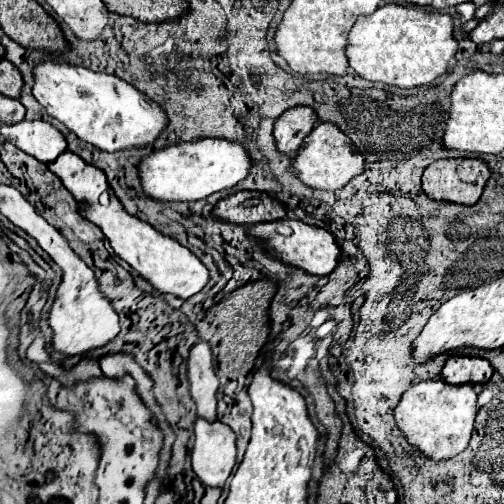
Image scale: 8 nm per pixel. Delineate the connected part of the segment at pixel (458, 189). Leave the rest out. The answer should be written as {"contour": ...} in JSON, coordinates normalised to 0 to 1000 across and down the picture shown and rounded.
{"contour":[[[873,313],[837,349],[837,377],[861,397],[944,405],[976,337],[952,313]]]}

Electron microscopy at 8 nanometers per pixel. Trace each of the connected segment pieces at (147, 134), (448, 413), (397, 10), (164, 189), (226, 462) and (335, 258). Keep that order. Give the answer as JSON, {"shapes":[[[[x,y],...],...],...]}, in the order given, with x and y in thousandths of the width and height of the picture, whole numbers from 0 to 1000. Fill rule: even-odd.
{"shapes":[[[[119,123],[75,127],[67,135],[67,151],[71,163],[63,187],[87,210],[95,230],[111,234],[159,278],[198,298],[234,302],[254,294],[286,294],[321,270],[333,250],[325,214],[306,206],[310,198],[294,198],[294,190],[234,151]]],[[[857,750],[810,770],[786,806],[782,825],[790,849],[813,881],[833,889],[845,905],[861,913],[885,913],[925,889],[944,817],[948,806],[940,766],[917,762],[913,770],[905,770],[901,762],[881,762],[877,750]]],[[[766,8],[754,12],[734,32],[714,32],[690,75],[690,119],[702,143],[738,163],[762,163],[794,175],[821,175],[833,167],[853,167],[889,143],[893,119],[909,99],[909,79],[901,75],[901,44],[893,28],[841,20],[817,8]]],[[[405,274],[393,282],[341,286],[333,294],[302,302],[278,321],[278,353],[286,381],[310,397],[381,401],[468,369],[492,349],[500,325],[504,317],[496,313],[480,282],[464,286],[464,278],[448,274]]],[[[401,829],[389,833],[385,841],[385,889],[381,889],[381,933],[397,948],[405,964],[421,968],[440,968],[444,956],[452,952],[464,921],[468,921],[468,865],[456,845],[440,841],[437,833],[429,837],[409,837]]],[[[548,437],[548,440],[520,440],[520,444],[508,444],[500,456],[496,456],[508,472],[520,472],[528,480],[528,492],[536,500],[544,500],[556,516],[571,520],[571,524],[583,524],[583,528],[595,528],[603,532],[607,540],[615,544],[631,544],[631,548],[647,548],[655,544],[679,516],[679,492],[675,484],[667,480],[663,464],[643,456],[643,452],[631,452],[631,448],[615,448],[615,444],[603,444],[595,437]],[[556,444],[567,444],[579,452],[579,464],[575,468],[560,468],[552,464],[552,448]]]]}

